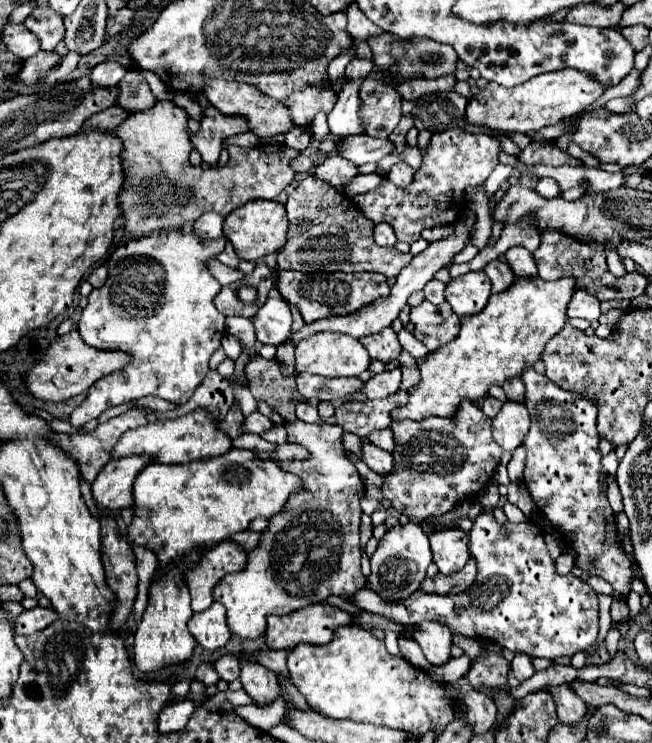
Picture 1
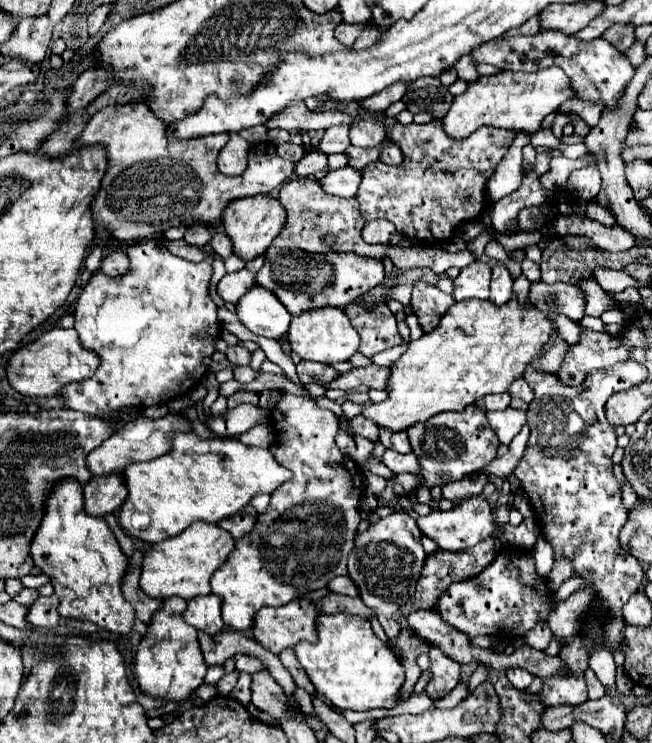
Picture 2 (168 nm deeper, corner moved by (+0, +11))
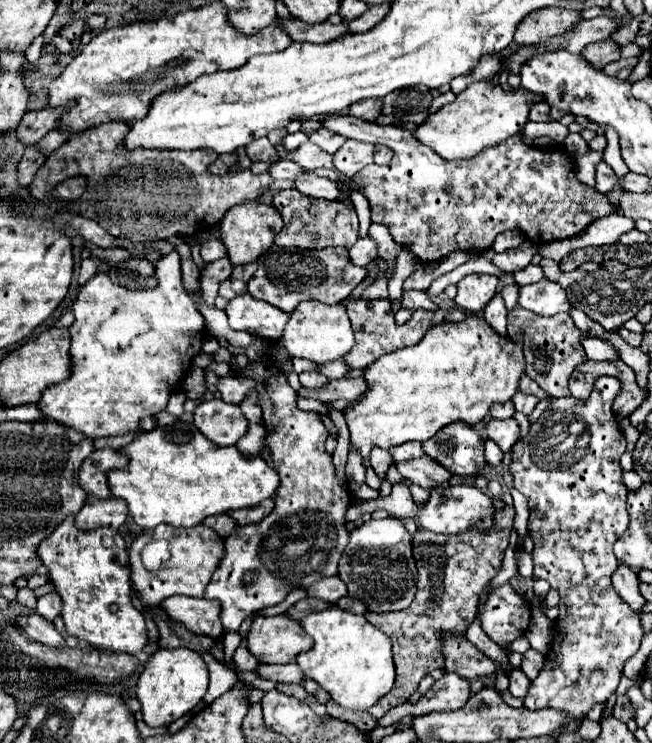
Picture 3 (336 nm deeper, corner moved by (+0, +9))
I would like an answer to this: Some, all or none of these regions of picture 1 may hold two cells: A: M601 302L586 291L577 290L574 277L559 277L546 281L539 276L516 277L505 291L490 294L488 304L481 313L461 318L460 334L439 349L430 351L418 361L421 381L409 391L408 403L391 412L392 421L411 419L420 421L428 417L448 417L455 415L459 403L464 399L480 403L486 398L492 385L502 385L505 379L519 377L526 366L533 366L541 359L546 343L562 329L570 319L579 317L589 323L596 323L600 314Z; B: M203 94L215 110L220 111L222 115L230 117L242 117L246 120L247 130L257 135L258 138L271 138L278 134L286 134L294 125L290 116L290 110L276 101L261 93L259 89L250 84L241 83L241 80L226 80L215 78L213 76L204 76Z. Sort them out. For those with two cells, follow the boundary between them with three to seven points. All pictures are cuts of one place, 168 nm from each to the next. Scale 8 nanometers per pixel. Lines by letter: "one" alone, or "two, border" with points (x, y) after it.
A: two, border (576, 289), (566, 305), (566, 315), (569, 319)
B: one

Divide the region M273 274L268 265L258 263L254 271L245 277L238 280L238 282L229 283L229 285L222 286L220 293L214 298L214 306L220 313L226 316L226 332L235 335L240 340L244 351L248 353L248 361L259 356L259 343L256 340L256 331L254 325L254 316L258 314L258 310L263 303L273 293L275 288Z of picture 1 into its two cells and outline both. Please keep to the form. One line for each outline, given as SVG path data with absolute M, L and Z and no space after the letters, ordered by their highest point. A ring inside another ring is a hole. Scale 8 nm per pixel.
M258 263L254 271L238 282L222 286L214 298L214 306L226 318L241 316L254 317L275 288L273 274L268 265Z
M234 316L226 318L226 332L240 340L244 351L248 353L248 361L259 356L259 343L256 340L254 317Z

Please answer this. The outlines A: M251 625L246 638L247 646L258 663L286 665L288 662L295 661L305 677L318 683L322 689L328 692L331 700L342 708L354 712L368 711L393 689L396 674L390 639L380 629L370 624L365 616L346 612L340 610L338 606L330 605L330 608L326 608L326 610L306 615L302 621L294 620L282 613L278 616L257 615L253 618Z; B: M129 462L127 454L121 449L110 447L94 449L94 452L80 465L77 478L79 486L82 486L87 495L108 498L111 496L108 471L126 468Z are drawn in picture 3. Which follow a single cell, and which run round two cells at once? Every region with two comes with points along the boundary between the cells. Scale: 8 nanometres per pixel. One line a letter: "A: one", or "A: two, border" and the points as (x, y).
A: two, border (301, 621), (302, 629), (312, 639), (313, 643), (308, 649), (302, 651), (295, 660)
B: one

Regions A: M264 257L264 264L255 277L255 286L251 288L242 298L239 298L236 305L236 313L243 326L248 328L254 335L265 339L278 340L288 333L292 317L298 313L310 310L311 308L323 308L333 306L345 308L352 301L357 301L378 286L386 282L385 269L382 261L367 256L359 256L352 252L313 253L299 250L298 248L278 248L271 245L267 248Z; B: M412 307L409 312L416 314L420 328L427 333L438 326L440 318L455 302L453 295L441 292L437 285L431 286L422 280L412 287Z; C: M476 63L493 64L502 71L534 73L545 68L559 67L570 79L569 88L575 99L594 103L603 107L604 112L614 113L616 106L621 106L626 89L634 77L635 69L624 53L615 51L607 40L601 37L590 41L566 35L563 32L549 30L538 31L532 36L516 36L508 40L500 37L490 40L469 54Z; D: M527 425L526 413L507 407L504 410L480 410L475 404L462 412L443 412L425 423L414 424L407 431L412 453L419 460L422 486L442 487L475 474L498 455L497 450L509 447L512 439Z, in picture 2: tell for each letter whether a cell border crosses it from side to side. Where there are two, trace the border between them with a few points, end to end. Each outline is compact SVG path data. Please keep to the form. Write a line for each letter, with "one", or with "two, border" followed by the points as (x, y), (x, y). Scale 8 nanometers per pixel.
A: two, border (255, 285), (257, 284), (270, 291), (293, 316)
B: one
C: one
D: two, border (485, 411), (488, 425), (502, 446)

